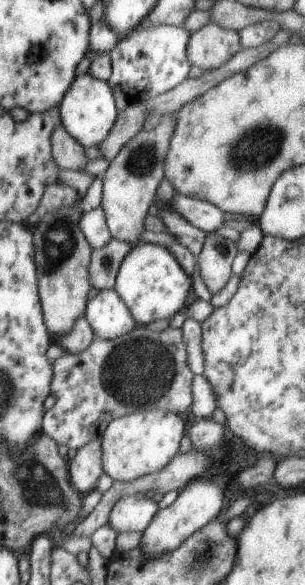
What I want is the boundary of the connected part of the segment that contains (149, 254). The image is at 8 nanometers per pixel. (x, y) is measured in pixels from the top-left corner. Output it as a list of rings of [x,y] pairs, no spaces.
[[[140,242],[124,257],[115,279],[115,290],[135,318],[139,326],[148,325],[155,319],[168,319],[185,309],[191,277],[180,267],[179,261],[167,246]]]

